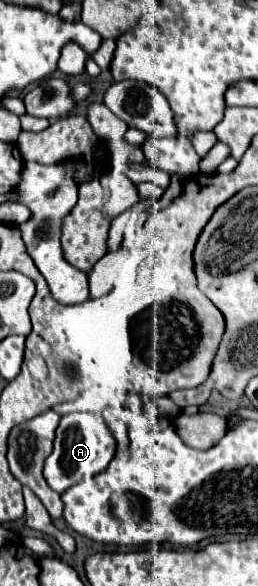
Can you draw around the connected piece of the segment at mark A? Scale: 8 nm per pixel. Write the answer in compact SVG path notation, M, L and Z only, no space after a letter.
M69 413L63 415L55 431L53 453L45 461L45 481L57 493L63 493L77 481L101 473L115 455L115 437L111 435L105 419L97 413Z

